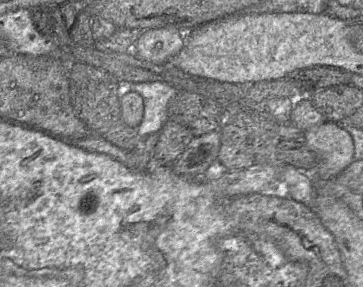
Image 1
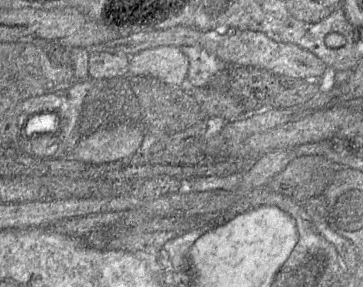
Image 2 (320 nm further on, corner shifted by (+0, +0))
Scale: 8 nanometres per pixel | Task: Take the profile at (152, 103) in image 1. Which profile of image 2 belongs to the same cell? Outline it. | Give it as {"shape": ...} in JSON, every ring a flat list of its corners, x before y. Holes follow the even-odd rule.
{"shape":[[199,45,179,48,189,61,187,87,207,87,211,78,227,67,226,63]]}

